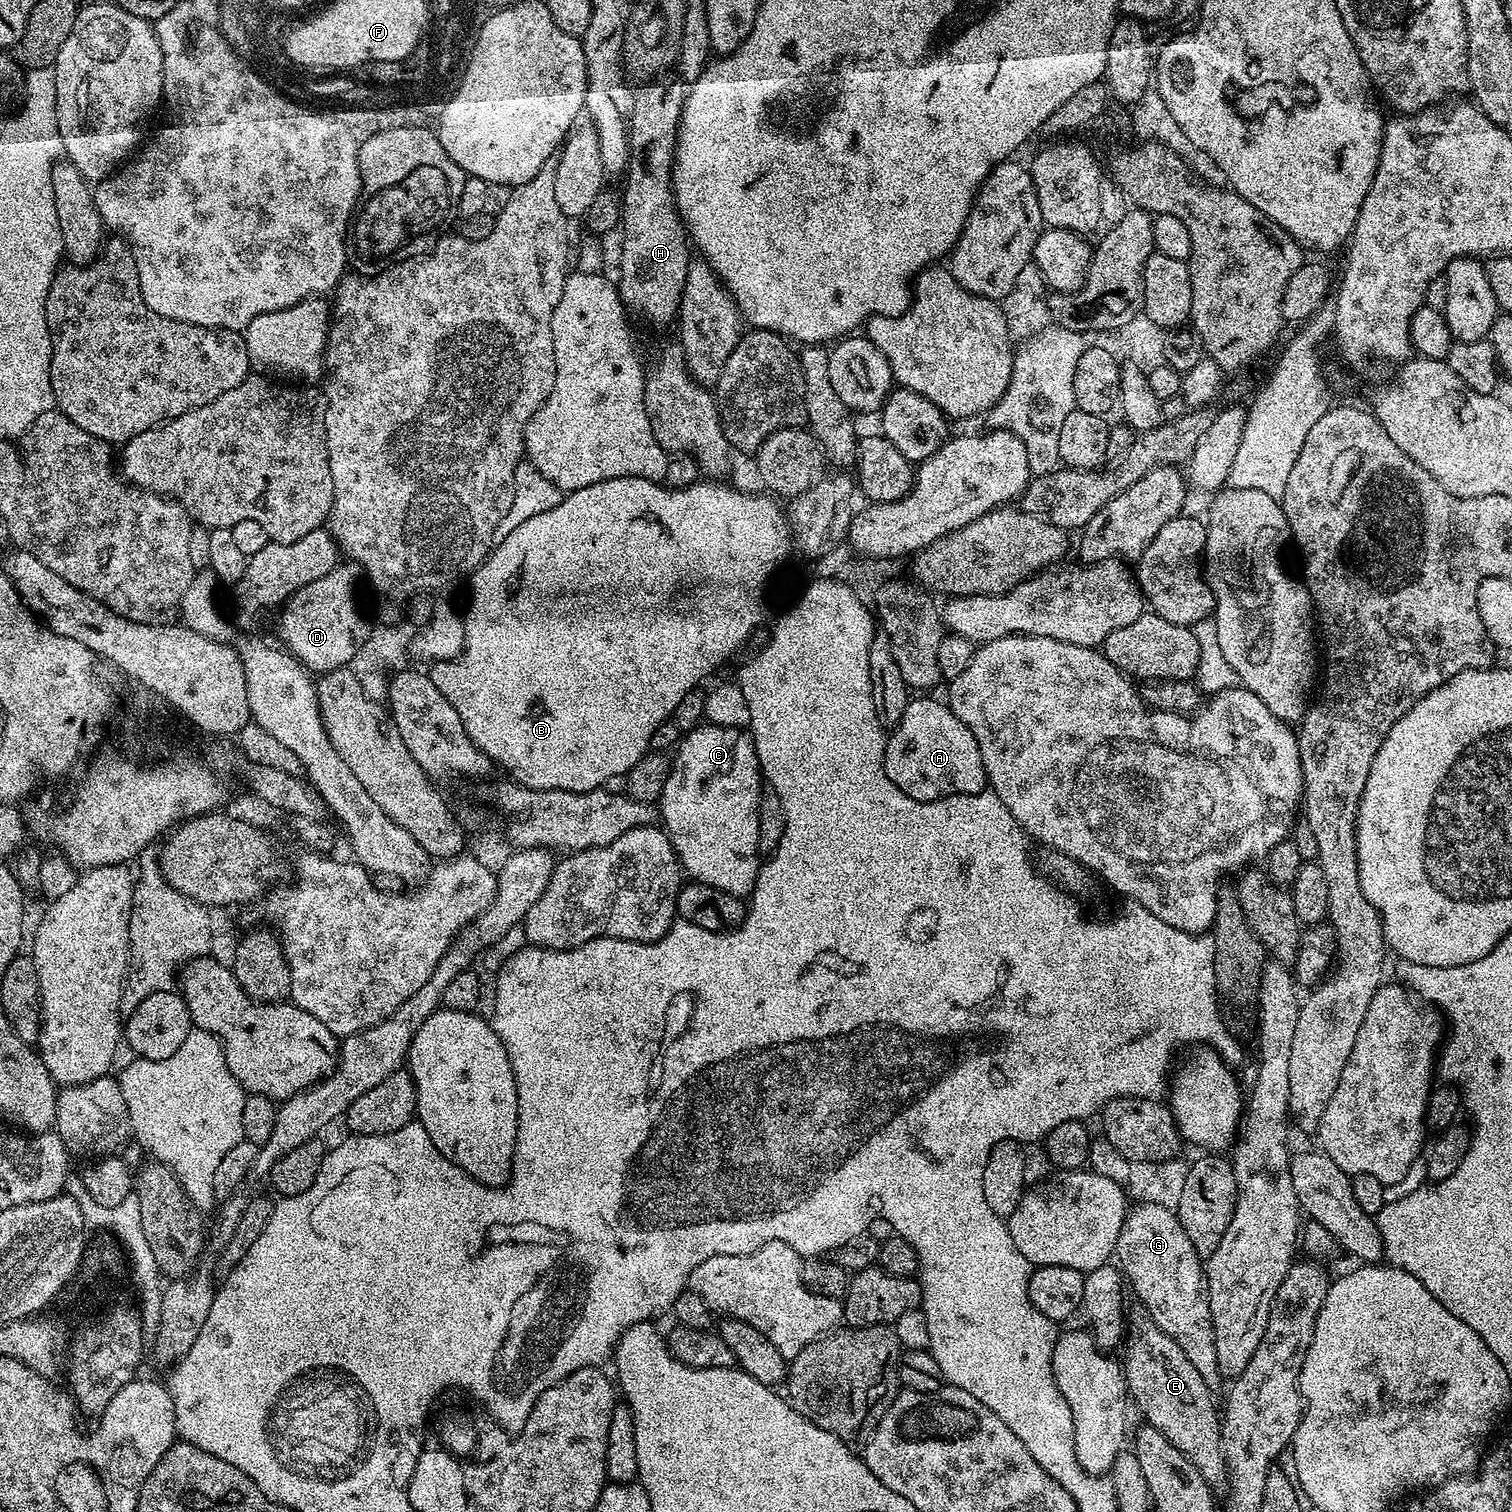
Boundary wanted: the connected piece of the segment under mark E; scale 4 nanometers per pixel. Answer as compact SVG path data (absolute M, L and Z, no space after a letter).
M1135 1308L1126 1316L1128 1353L1122 1356L1124 1381L1128 1383L1131 1403L1140 1407L1147 1424L1154 1426L1158 1434L1170 1438L1170 1442L1194 1462L1208 1485L1214 1490L1223 1489L1228 1482L1228 1467L1220 1437L1222 1416L1218 1404L1212 1401L1214 1392L1206 1386L1174 1339L1158 1328L1144 1308Z

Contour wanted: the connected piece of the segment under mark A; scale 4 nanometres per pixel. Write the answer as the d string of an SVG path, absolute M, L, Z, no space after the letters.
M909 699L901 720L887 733L884 769L890 782L915 800L940 800L944 796L983 792L986 788L982 750L978 750L974 734L947 703L936 700Z

